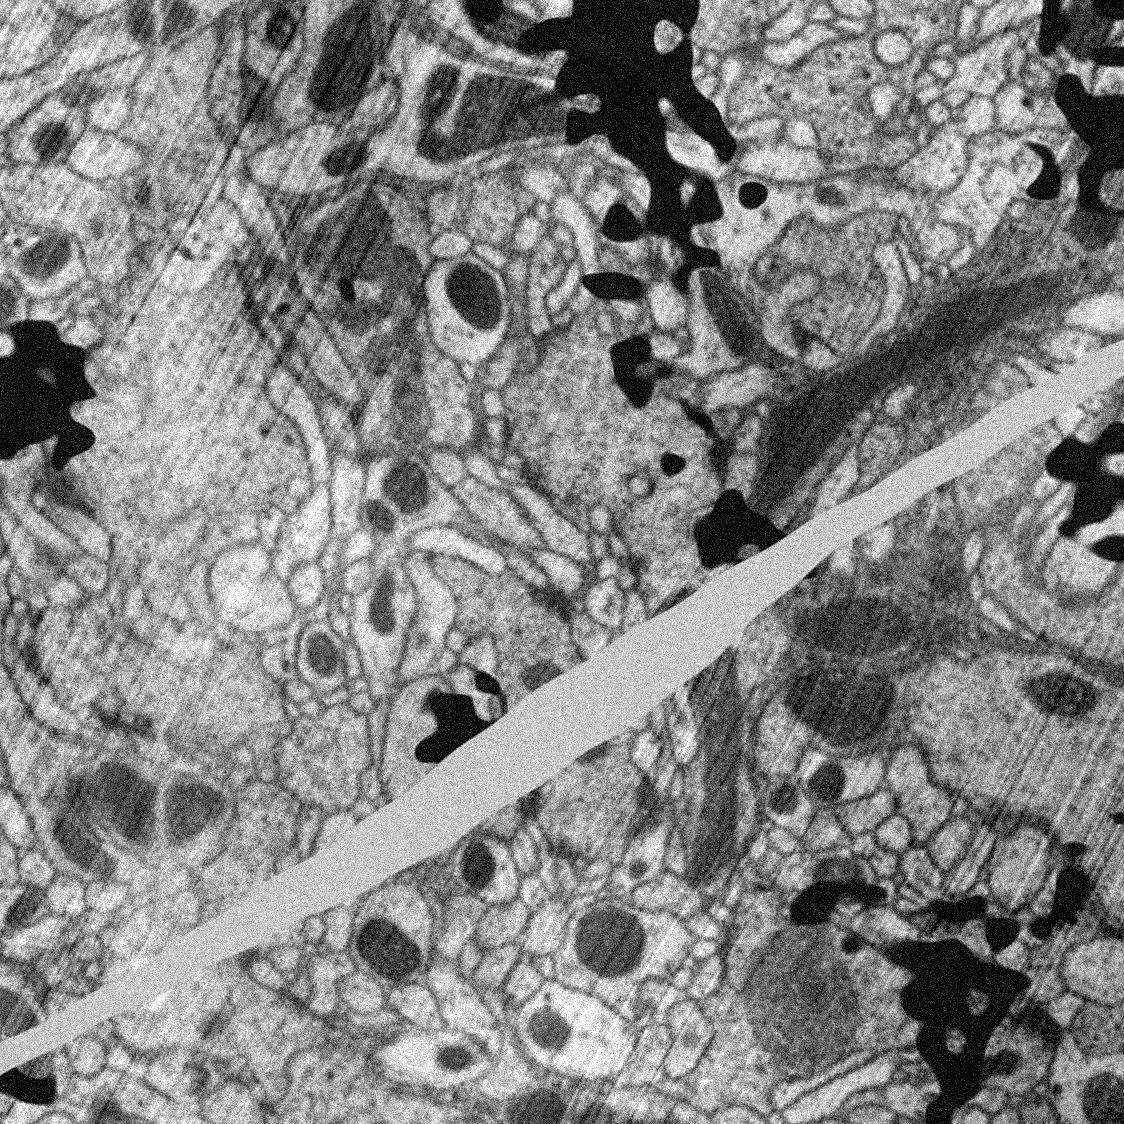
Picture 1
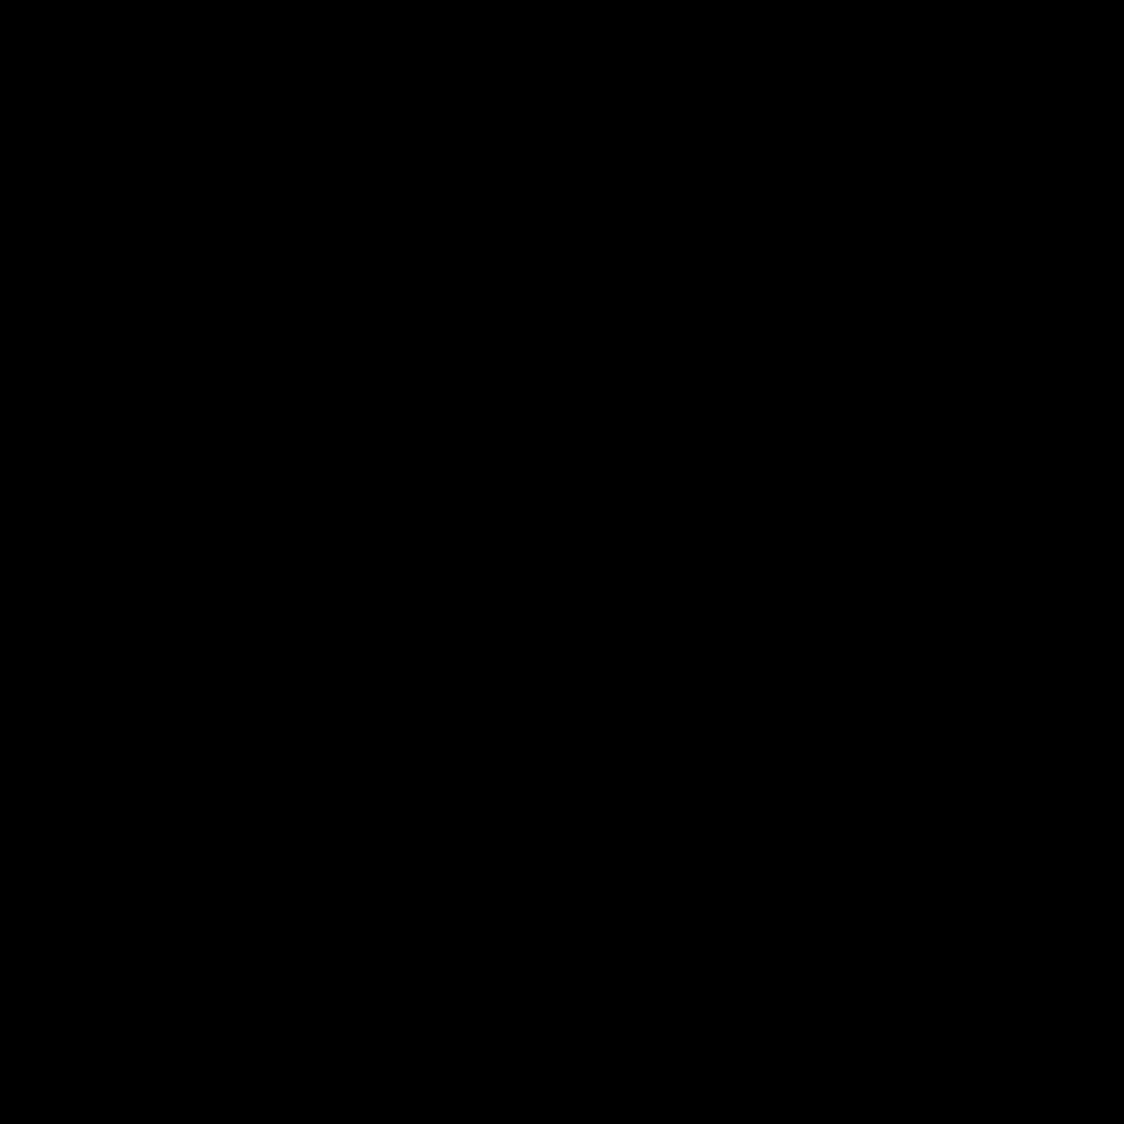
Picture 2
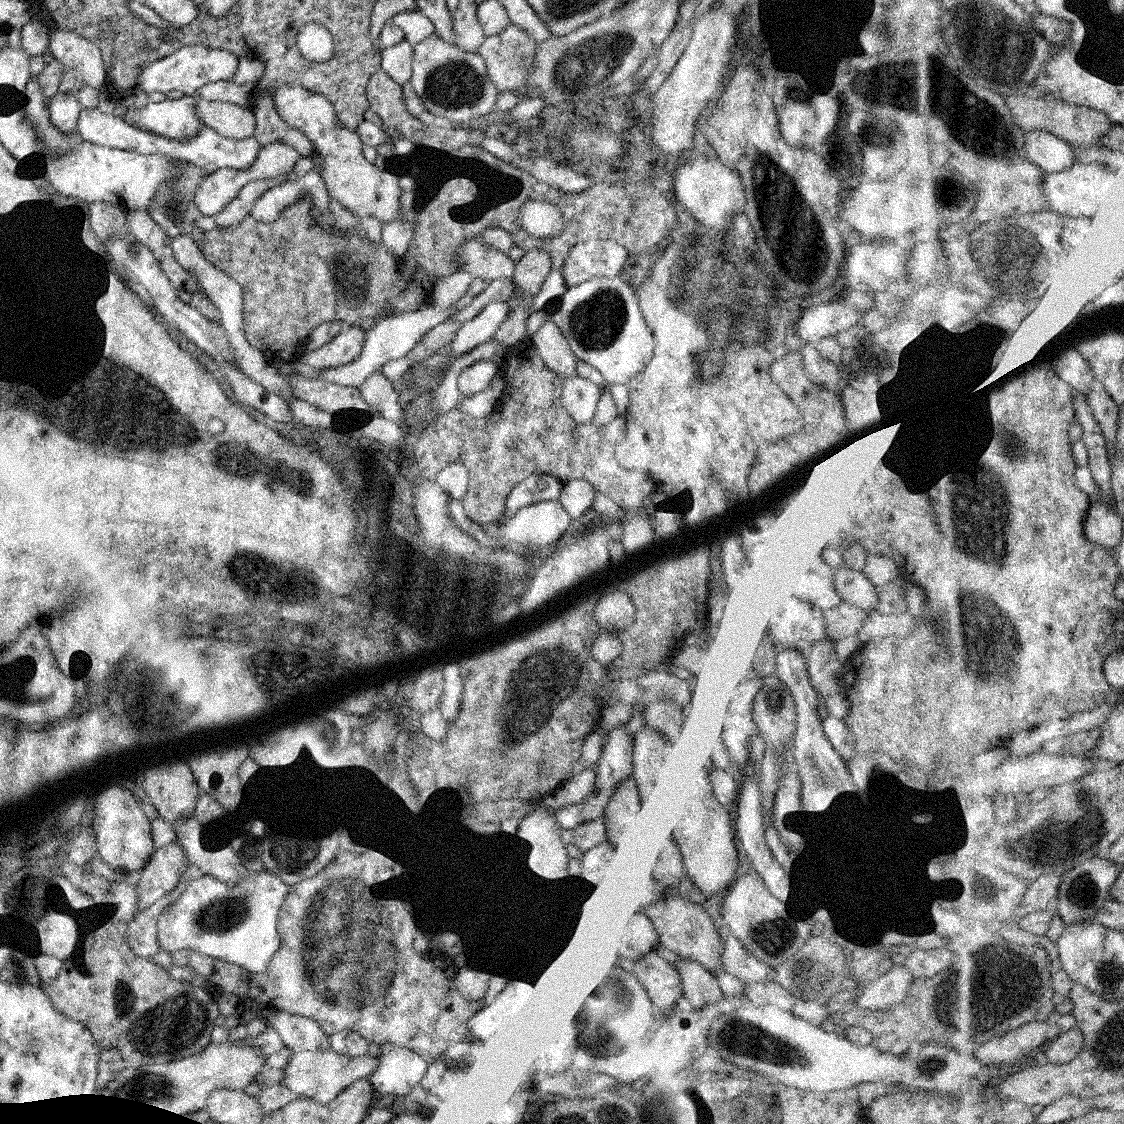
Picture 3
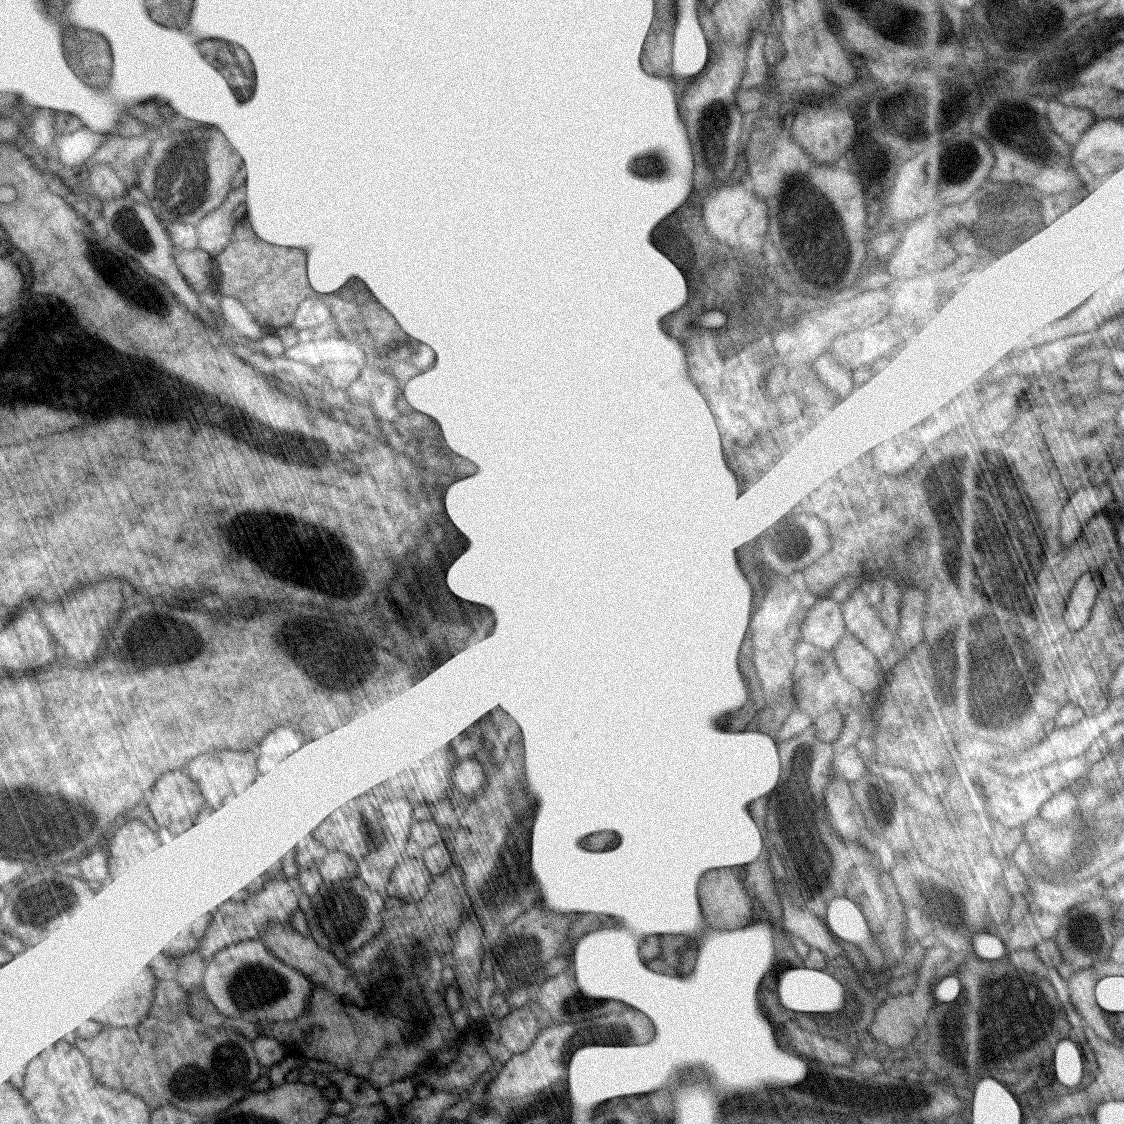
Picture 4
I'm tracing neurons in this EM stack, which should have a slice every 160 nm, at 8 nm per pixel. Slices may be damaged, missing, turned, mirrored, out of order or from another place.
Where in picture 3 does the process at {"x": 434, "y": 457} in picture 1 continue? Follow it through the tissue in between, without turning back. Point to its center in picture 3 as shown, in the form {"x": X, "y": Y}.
{"x": 638, "y": 530}

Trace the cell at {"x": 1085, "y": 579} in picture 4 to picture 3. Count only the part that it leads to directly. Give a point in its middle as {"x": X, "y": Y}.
{"x": 1106, "y": 527}

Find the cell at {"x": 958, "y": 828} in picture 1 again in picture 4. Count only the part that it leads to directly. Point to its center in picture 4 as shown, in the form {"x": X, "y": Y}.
{"x": 177, "y": 801}

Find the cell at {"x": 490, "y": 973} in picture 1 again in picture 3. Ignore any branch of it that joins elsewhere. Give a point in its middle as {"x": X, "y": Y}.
{"x": 702, "y": 987}

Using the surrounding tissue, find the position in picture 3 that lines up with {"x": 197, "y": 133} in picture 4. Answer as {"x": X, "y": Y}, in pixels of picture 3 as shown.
{"x": 185, "y": 141}

